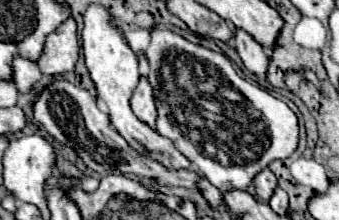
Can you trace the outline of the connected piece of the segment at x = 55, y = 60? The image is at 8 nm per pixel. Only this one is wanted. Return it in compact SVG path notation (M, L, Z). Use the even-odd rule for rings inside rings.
M69 17L57 31L47 37L43 55L39 57L37 65L43 75L63 77L75 69L79 57L79 41L75 31L75 21Z

